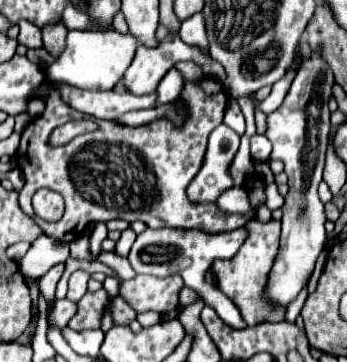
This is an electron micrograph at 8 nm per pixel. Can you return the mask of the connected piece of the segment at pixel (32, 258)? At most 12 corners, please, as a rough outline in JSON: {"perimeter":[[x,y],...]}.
{"perimeter":[[41,234],[21,258],[29,276],[33,322],[39,314],[39,278],[69,258],[69,244]]}

